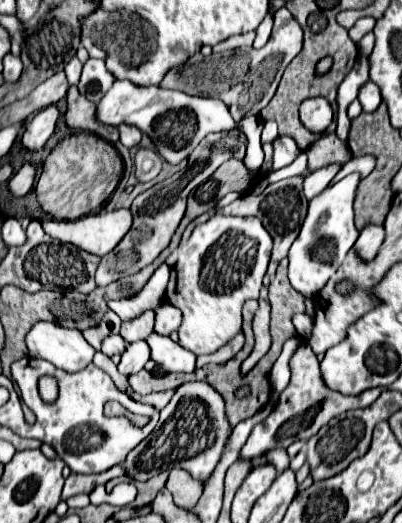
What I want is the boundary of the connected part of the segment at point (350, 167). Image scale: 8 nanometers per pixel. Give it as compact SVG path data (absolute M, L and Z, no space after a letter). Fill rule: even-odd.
M354 156L354 158L350 158L350 160L344 164L344 168L342 168L342 170L338 172L338 176L334 178L334 182L340 180L342 176L348 176L348 174L356 172L356 170L358 170L358 174L360 174L362 178L366 178L366 176L372 172L372 168L374 168L374 158L372 158L372 156Z

